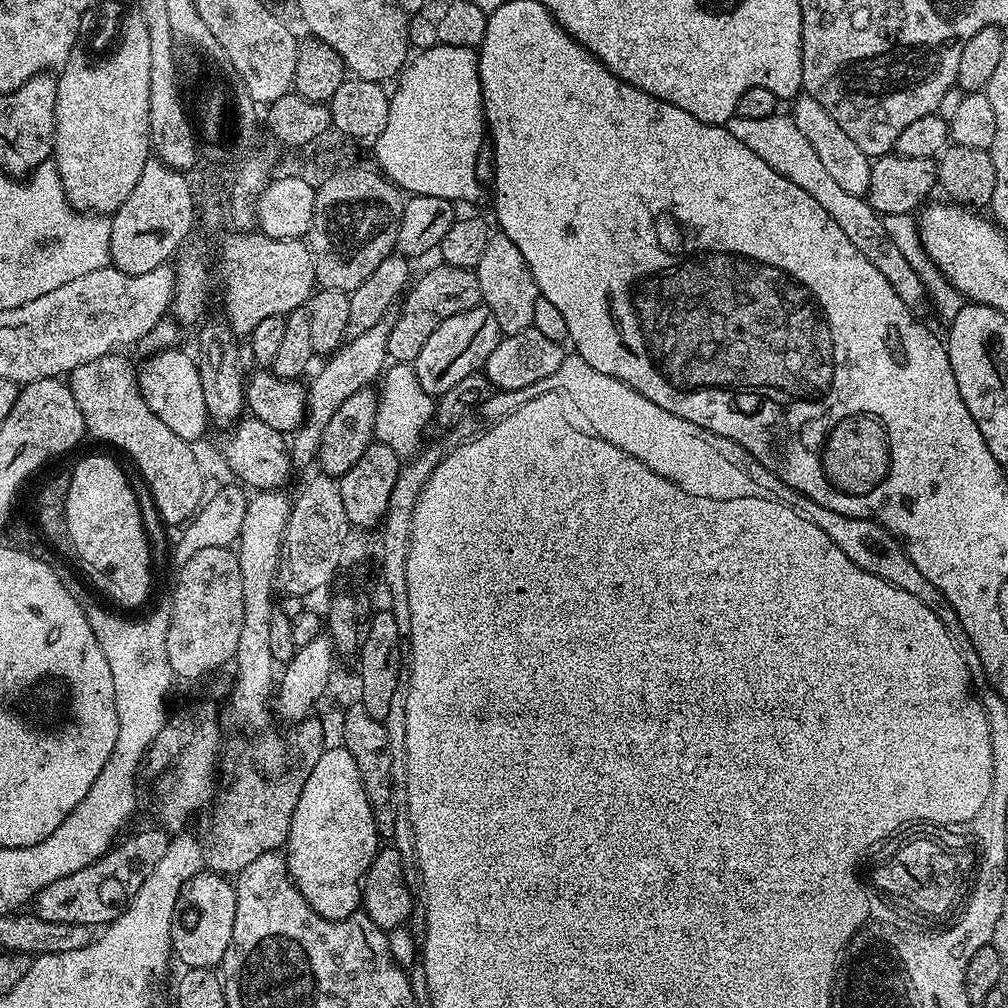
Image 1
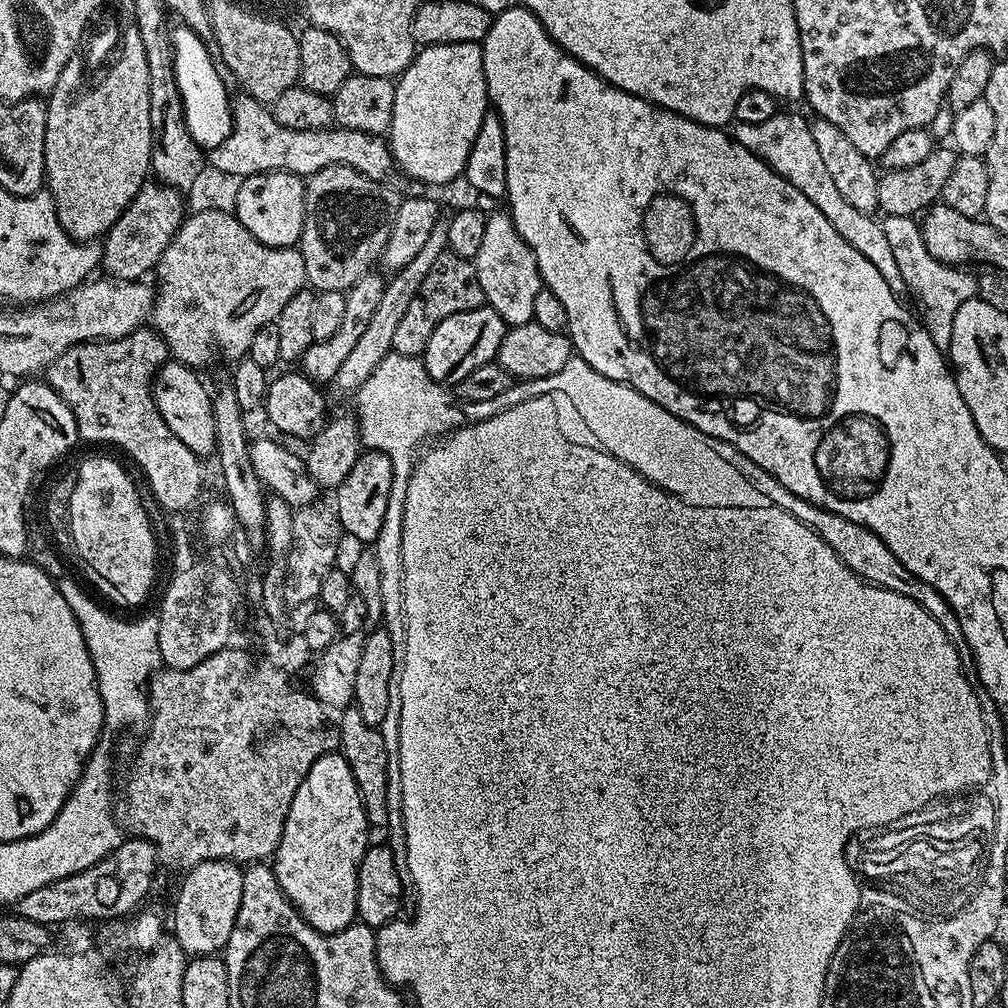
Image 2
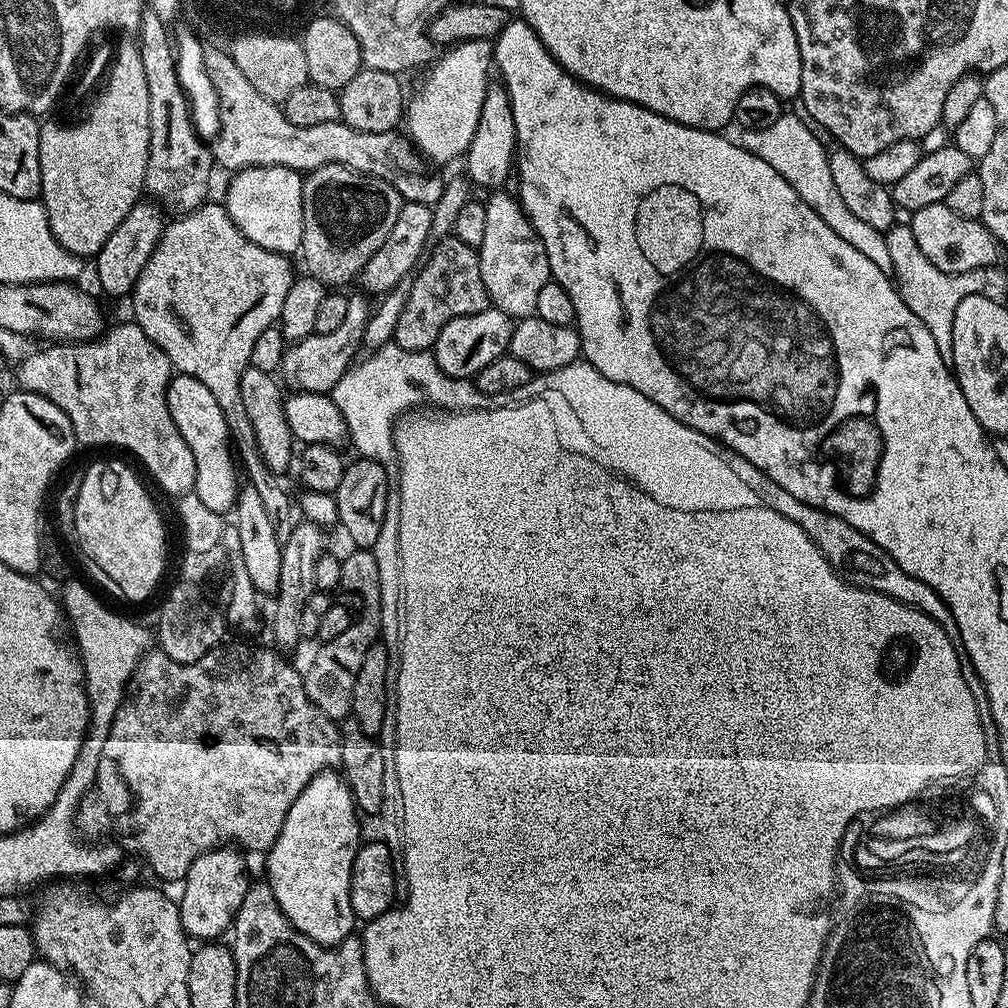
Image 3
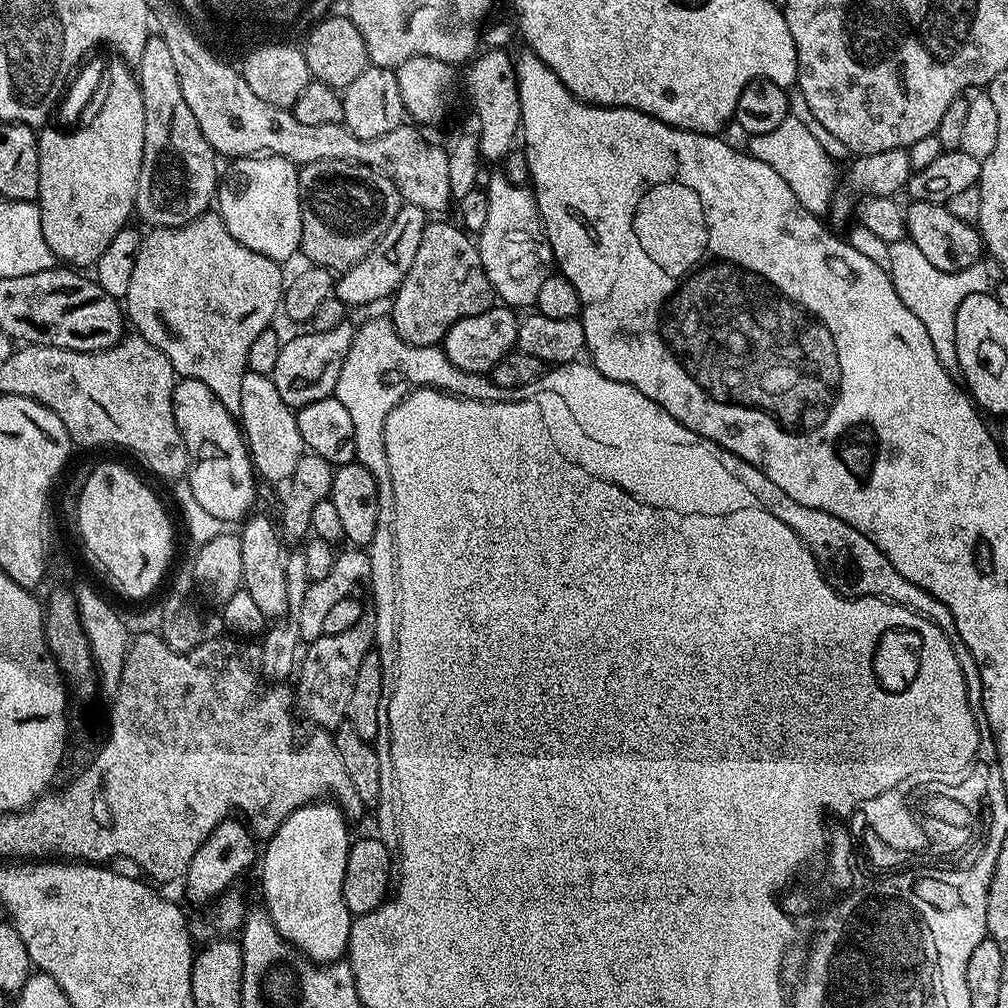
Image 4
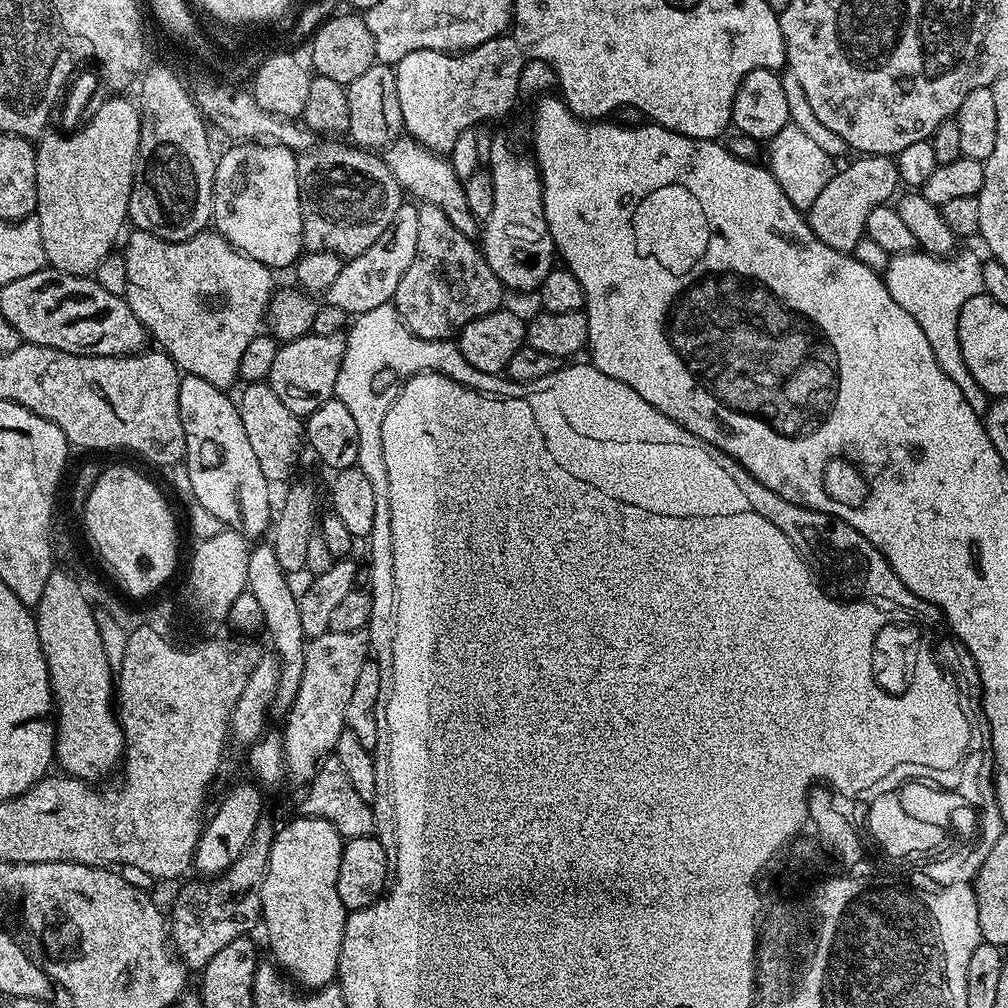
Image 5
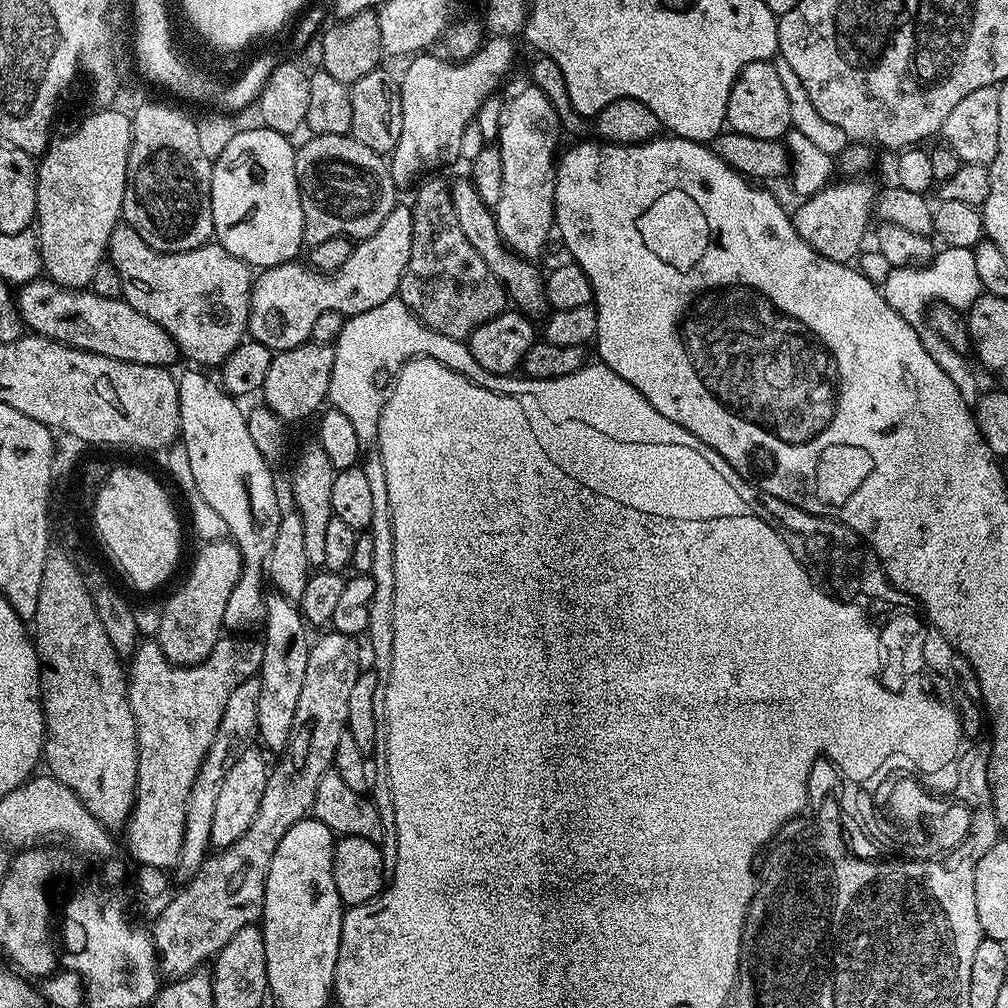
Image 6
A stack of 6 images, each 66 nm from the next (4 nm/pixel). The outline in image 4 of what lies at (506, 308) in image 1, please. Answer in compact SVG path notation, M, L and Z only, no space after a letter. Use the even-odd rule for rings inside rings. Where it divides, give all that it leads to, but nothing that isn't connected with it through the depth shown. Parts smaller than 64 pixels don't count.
M492 176L486 185L488 207L486 226L478 233L478 247L482 266L486 270L486 278L490 282L495 299L501 305L513 310L531 309L538 298L538 290L548 276L553 275L554 261L552 247L544 233L544 223L540 220L540 211L536 205L536 197L532 195L531 187L515 184L504 176Z

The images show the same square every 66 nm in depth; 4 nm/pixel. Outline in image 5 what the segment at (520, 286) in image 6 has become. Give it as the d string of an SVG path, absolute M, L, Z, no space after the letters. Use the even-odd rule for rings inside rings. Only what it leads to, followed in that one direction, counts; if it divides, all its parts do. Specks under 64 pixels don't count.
M404 134L399 140L383 149L382 159L386 162L390 174L394 174L394 178L407 195L409 192L410 195L417 196L417 198L412 197L417 201L438 206L438 210L442 210L442 214L446 214L446 218L450 218L450 222L454 222L454 226L458 226L458 230L462 230L462 234L466 234L470 238L475 237L475 232L477 235L478 222L474 218L474 214L470 214L470 206L466 206L464 185L447 155L432 152L426 145L422 145L413 140L411 136Z

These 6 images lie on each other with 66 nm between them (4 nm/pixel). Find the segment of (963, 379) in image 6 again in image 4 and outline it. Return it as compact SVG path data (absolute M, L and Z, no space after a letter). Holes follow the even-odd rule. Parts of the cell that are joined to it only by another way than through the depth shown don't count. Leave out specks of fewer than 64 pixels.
M907 238L888 245L888 249L890 250L890 266L887 271L895 292L902 302L906 303L906 308L925 326L930 342L933 343L934 354L937 355L942 368L953 379L959 379L961 366L958 365L955 319L963 299L968 298L970 294L984 293L991 289L992 281L990 282L986 264L982 262L972 264L958 272L938 270L923 257L922 250Z

